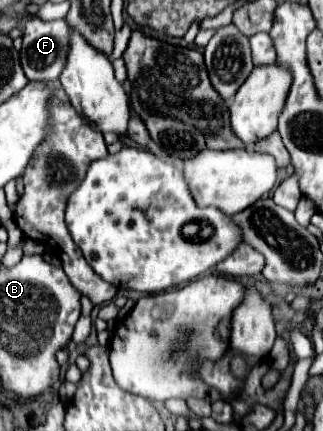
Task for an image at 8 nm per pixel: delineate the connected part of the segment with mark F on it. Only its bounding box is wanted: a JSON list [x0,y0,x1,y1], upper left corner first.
[20,19,68,81]

